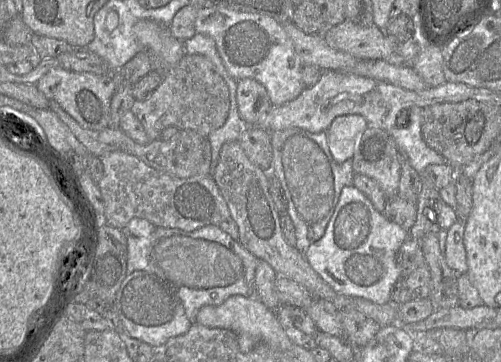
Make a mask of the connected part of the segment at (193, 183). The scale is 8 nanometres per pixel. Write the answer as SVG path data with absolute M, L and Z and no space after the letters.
M120 151L109 152L99 158L103 165L103 177L97 185L104 204L105 224L125 229L132 218L142 218L156 228L175 228L186 232L214 225L238 241L237 225L211 175L176 178Z

